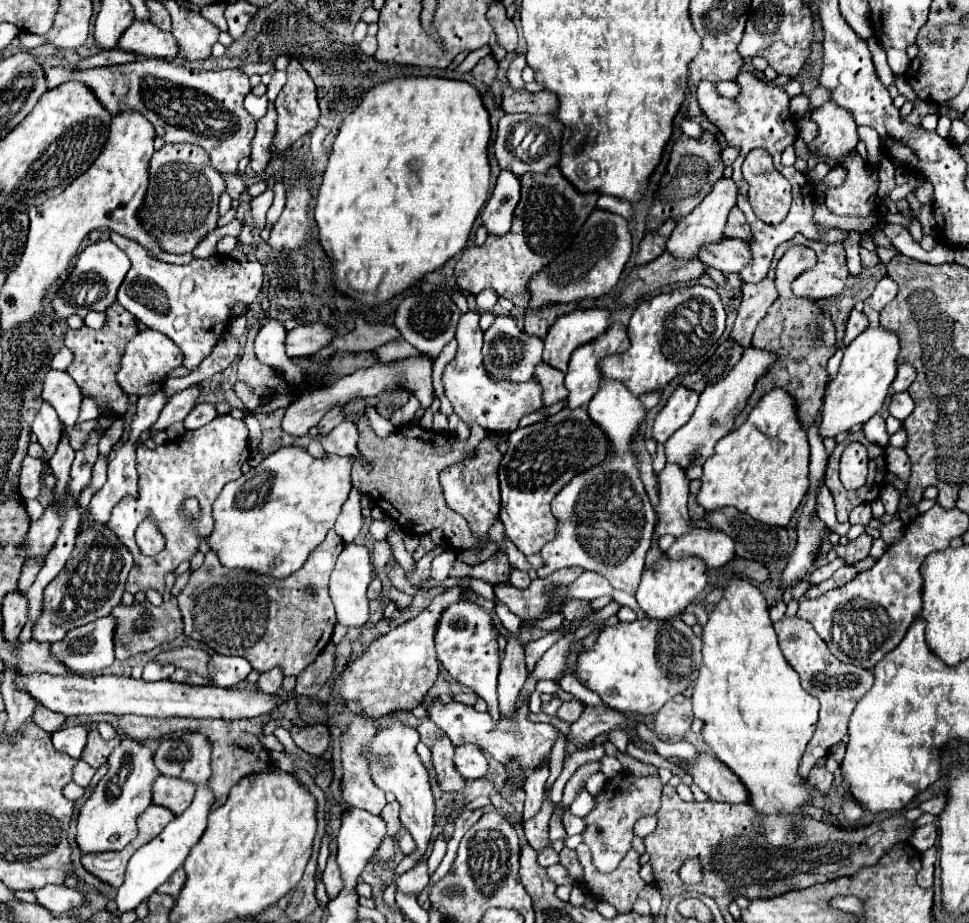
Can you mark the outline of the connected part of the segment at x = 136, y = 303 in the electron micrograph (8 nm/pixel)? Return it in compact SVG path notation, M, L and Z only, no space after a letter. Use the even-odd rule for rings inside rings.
M111 232L111 242L115 242L131 260L131 270L117 292L117 304L147 328L171 338L183 352L183 366L187 370L197 370L213 352L231 322L231 310L237 304L251 304L261 292L263 266L259 262L237 262L229 254L213 254L177 266L149 258L143 246L137 246L137 242L117 232Z

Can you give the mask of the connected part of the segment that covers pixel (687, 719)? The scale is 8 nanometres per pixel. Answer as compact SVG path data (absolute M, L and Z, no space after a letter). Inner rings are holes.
M685 700L681 704L677 702L669 702L665 704L655 718L655 736L659 740L667 740L667 738L677 738L683 736L689 726L693 722L693 712L691 712L691 702Z

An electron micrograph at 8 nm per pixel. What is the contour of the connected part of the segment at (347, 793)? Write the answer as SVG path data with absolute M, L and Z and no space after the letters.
M357 714L353 724L341 732L341 762L343 762L343 776L341 776L341 796L339 802L347 808L361 808L371 814L379 814L385 806L385 792L377 788L369 774L369 760L363 754L363 748L371 744L371 738L375 736L377 728L373 726L373 720L365 718L363 714Z

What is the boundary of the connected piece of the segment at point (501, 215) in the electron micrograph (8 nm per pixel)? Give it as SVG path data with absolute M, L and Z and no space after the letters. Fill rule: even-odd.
M501 170L493 196L483 208L483 224L493 234L505 234L511 226L513 210L519 202L519 182L517 176L509 170Z

